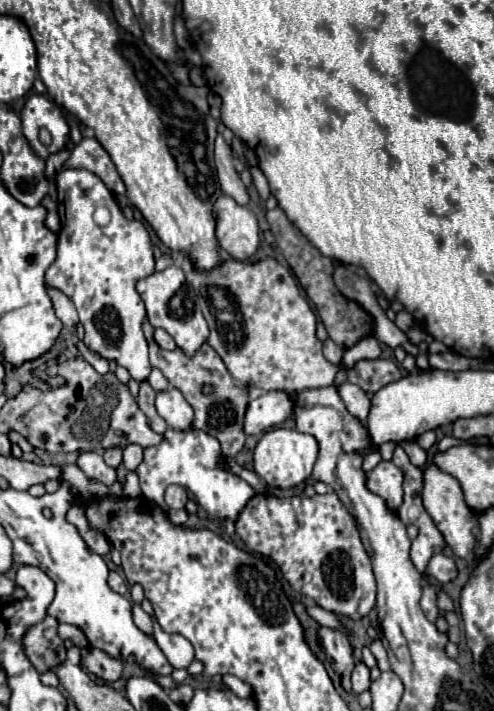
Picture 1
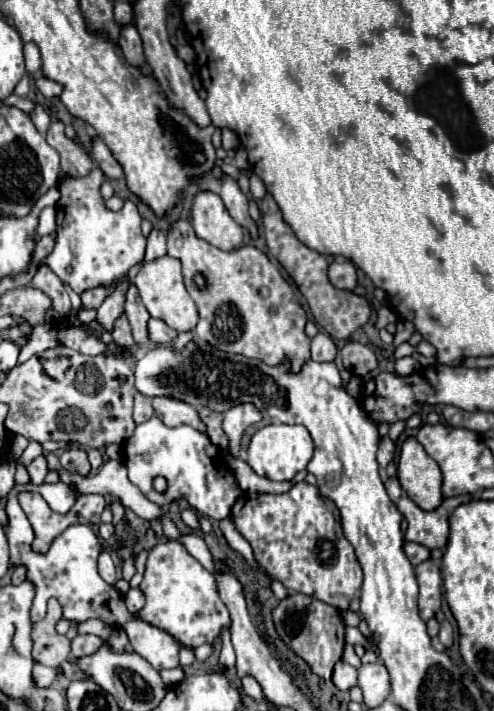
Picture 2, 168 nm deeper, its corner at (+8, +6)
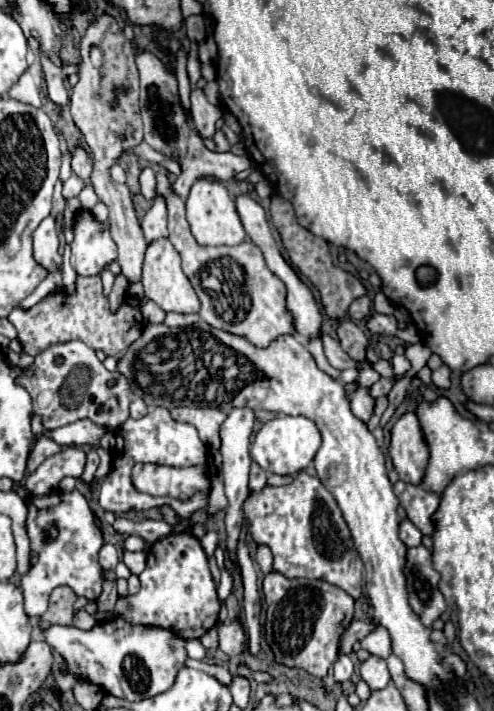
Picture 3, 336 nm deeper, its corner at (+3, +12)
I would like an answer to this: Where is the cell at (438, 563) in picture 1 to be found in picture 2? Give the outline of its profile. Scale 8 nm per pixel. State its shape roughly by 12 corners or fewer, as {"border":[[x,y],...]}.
{"border":[[405,542],[405,554],[413,566],[431,558],[429,548]]}

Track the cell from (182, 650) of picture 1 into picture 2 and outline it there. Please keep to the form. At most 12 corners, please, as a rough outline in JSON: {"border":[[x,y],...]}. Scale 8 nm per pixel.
{"border":[[129,590],[127,608],[137,614],[145,606],[141,590]]}

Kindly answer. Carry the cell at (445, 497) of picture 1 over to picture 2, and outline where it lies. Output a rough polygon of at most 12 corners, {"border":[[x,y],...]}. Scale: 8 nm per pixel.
{"border":[[415,438],[401,446],[397,476],[419,508],[441,506],[443,474]]}

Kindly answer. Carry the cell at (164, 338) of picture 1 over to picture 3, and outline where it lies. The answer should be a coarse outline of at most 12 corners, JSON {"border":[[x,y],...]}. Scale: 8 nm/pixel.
{"border":[[168,312],[166,326],[192,326],[198,314]]}

